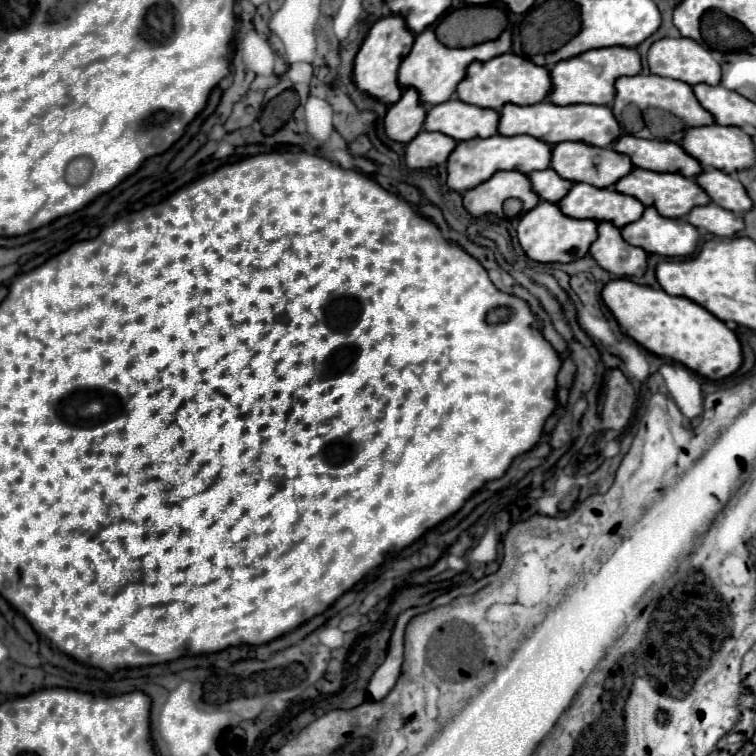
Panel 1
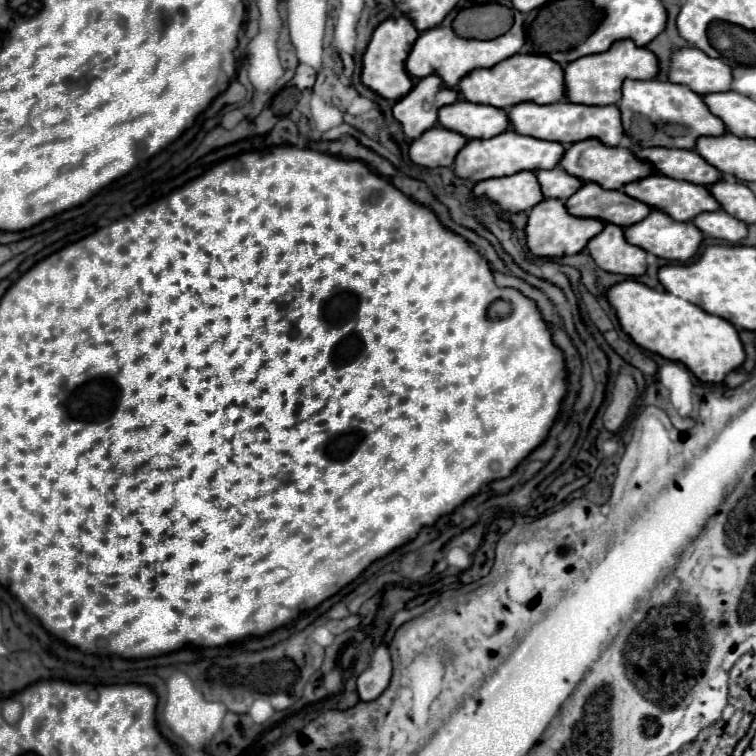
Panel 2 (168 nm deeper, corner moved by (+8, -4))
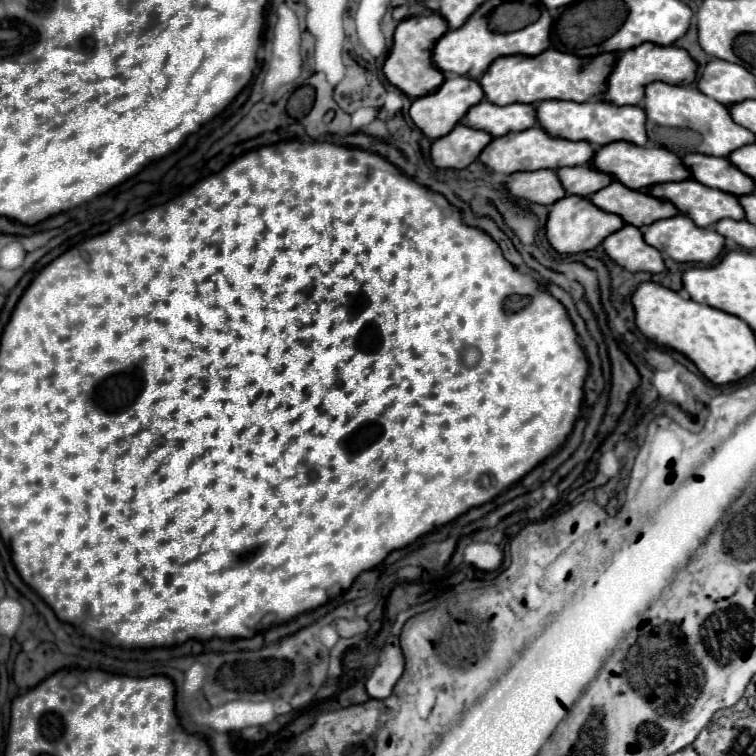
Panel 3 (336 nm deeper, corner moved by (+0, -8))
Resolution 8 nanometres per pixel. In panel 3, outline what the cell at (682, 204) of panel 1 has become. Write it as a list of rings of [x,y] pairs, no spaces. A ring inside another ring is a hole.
[[[689,178],[683,182],[665,182],[649,190],[655,198],[673,202],[679,212],[687,214],[697,226],[707,228],[723,218],[743,220],[745,210],[733,194],[707,188],[701,182]]]

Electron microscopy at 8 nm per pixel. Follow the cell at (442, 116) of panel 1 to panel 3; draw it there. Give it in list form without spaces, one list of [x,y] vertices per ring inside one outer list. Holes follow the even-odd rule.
[[[481,100],[467,112],[463,122],[473,128],[485,130],[497,138],[509,132],[521,132],[537,126],[537,110],[535,106],[521,102],[497,106],[489,100]]]

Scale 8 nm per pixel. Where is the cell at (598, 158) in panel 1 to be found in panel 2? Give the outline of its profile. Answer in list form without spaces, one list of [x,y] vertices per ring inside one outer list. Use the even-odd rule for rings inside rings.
[[[583,140],[583,142],[571,144],[565,150],[559,166],[567,174],[571,174],[571,176],[575,176],[575,178],[579,178],[583,182],[595,182],[605,190],[619,190],[625,184],[629,184],[633,180],[639,180],[639,178],[645,178],[645,176],[649,176],[653,172],[651,164],[649,162],[641,162],[639,158],[635,158],[631,150],[619,148],[619,146],[611,148],[611,146],[601,144],[599,140]]]

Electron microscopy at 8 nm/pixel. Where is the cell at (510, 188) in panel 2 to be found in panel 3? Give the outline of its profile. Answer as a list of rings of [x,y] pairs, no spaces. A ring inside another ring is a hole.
[[[533,170],[515,172],[507,180],[507,188],[517,198],[527,198],[537,204],[553,204],[565,196],[555,170]]]

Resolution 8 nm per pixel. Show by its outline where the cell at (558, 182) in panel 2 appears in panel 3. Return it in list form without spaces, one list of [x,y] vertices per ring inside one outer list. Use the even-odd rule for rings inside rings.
[[[589,164],[585,168],[583,166],[559,168],[557,174],[559,174],[559,180],[561,180],[565,192],[577,194],[577,196],[591,196],[613,182],[611,174],[601,172],[597,168],[591,168]]]

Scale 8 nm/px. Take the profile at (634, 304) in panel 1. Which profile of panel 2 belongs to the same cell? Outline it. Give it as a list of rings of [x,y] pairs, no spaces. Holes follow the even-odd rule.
[[[623,280],[607,290],[607,300],[615,308],[623,332],[627,332],[637,346],[685,364],[701,382],[723,382],[723,378],[745,360],[743,344],[733,324],[703,312],[683,298],[647,288],[637,280]]]

